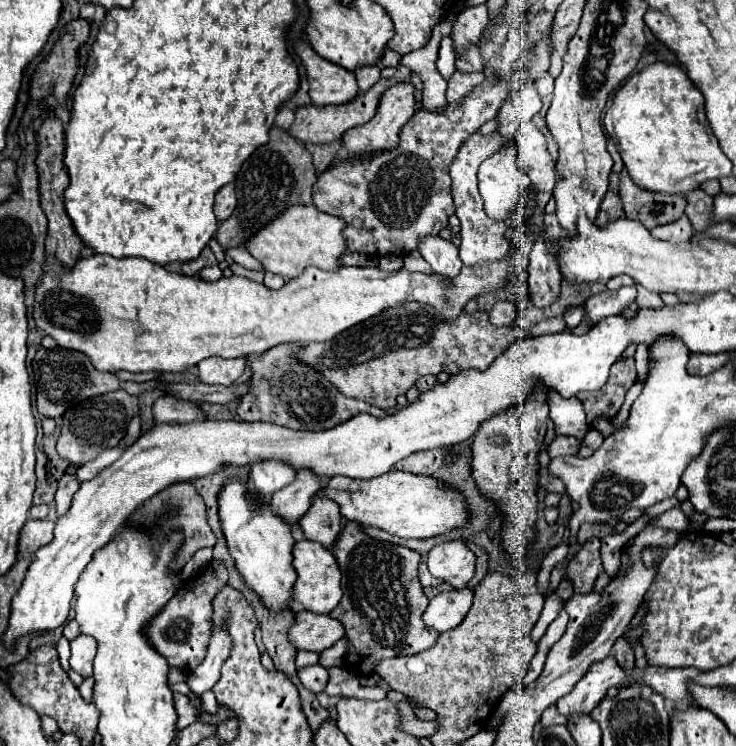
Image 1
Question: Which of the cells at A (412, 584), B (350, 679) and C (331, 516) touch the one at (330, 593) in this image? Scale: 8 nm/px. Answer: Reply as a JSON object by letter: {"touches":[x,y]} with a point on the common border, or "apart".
{"A":{"touches":[340,581]},"B":"apart","C":{"touches":[319,543]}}

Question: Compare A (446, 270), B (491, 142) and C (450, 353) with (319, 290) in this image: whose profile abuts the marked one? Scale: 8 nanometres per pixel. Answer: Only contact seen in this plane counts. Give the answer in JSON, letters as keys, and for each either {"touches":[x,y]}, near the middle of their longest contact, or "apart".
{"A":{"touches":[448,277]},"B":{"touches":[487,262]},"C":{"touches":[379,314]}}

